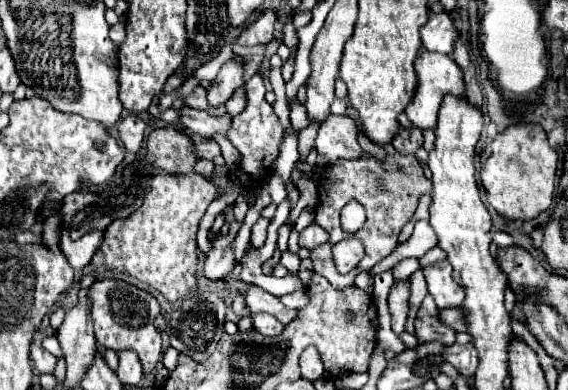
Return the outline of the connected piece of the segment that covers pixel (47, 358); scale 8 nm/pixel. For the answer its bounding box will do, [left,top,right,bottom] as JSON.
[29,342,57,374]

